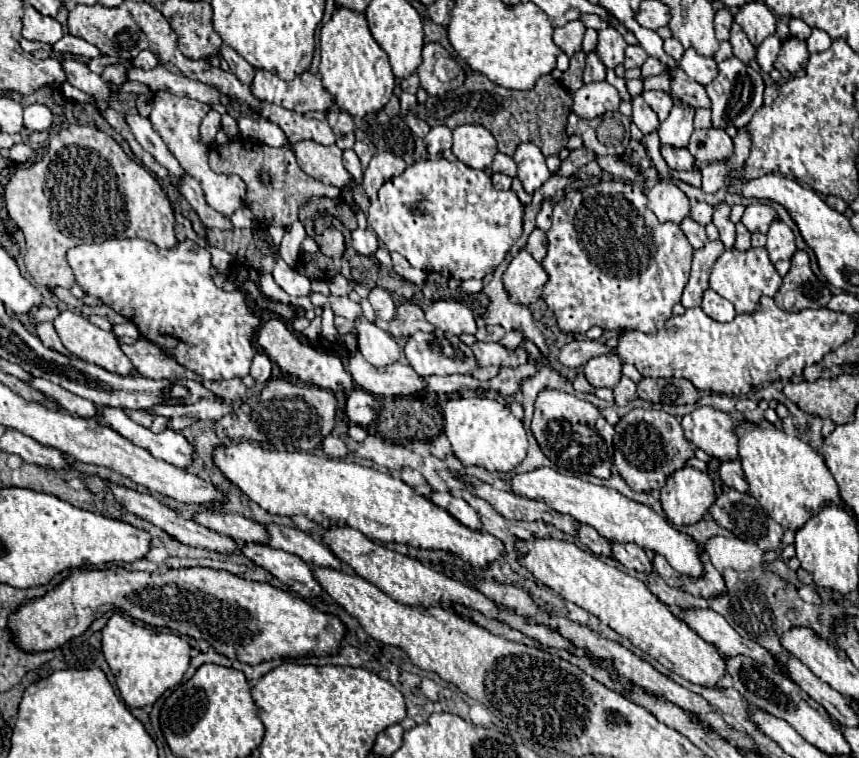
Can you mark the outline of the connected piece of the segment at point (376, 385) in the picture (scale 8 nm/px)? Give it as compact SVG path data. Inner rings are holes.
M359 351L349 359L347 371L353 375L353 381L361 389L381 397L413 395L427 387L425 379L417 375L409 365L393 363L391 367L377 369L377 367L371 367Z

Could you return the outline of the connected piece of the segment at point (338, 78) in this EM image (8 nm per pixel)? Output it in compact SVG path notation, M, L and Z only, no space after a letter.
M339 7L333 17L321 27L321 63L319 73L323 87L331 93L335 105L347 111L351 117L365 117L383 109L393 93L395 77L387 53L375 43L367 19L361 13L353 13Z

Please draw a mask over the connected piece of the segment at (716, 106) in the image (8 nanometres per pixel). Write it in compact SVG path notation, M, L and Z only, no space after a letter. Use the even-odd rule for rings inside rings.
M731 57L731 59L719 63L719 75L717 75L717 79L713 79L705 89L707 89L707 95L711 99L713 125L717 129L725 129L729 125L741 129L743 125L747 125L751 121L753 113L763 105L765 83L763 83L761 73L755 67L745 65L737 57Z

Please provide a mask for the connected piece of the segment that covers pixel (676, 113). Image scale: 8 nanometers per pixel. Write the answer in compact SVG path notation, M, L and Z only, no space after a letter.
M679 105L673 107L669 117L661 123L659 127L659 141L661 147L687 147L689 137L693 133L693 107L689 105Z

